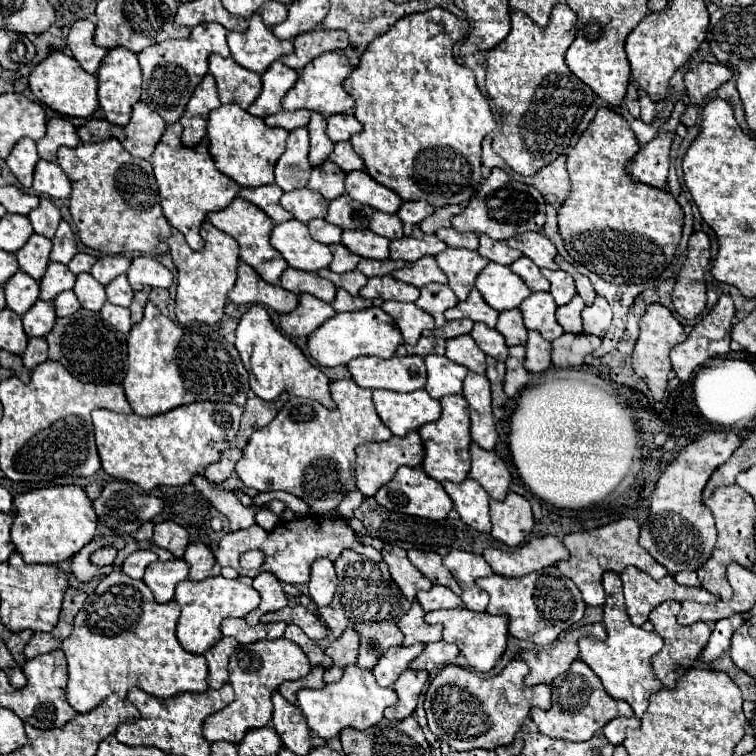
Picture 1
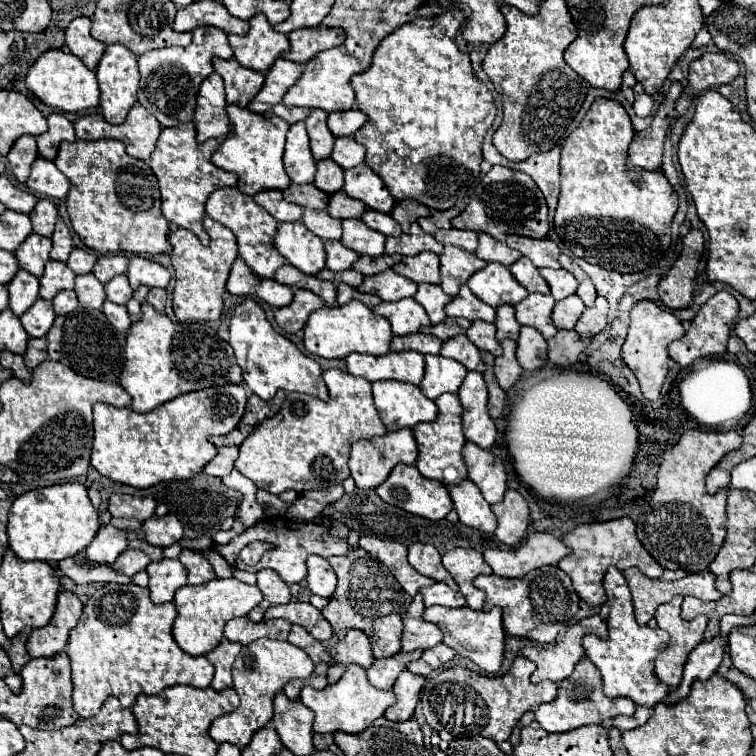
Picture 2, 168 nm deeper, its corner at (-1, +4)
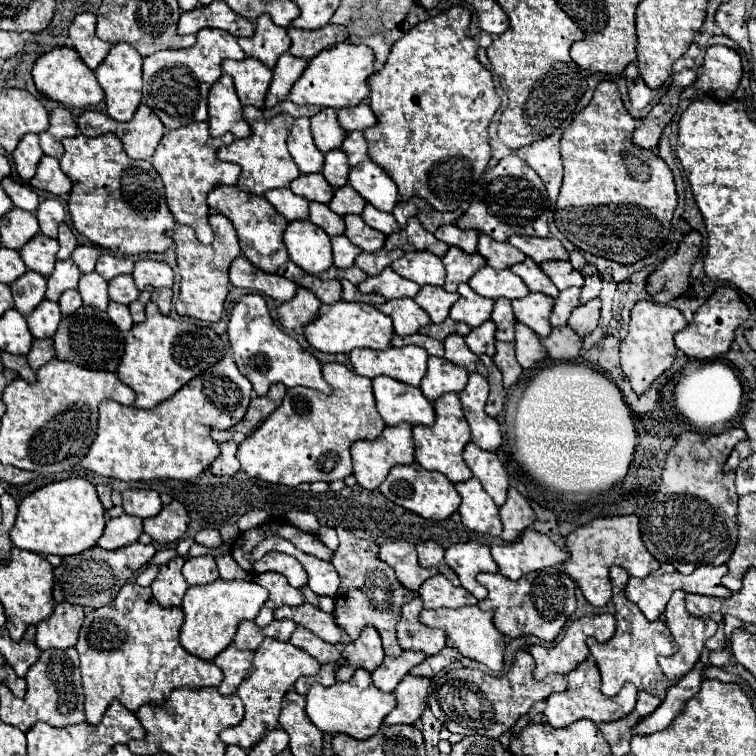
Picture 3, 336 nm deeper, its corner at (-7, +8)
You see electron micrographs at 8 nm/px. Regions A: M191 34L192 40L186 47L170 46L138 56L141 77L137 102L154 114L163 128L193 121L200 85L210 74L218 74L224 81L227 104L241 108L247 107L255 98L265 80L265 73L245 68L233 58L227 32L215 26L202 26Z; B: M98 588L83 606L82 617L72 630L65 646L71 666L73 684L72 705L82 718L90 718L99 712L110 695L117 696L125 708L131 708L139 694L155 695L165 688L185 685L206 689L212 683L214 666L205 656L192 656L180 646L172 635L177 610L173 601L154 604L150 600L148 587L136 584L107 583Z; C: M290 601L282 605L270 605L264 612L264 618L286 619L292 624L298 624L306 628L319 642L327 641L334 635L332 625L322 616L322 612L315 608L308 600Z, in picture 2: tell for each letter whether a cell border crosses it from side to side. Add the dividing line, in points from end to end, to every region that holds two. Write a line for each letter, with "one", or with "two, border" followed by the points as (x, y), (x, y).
A: two, border (232, 58), (225, 59), (216, 56), (211, 61), (213, 72)
B: one
C: one

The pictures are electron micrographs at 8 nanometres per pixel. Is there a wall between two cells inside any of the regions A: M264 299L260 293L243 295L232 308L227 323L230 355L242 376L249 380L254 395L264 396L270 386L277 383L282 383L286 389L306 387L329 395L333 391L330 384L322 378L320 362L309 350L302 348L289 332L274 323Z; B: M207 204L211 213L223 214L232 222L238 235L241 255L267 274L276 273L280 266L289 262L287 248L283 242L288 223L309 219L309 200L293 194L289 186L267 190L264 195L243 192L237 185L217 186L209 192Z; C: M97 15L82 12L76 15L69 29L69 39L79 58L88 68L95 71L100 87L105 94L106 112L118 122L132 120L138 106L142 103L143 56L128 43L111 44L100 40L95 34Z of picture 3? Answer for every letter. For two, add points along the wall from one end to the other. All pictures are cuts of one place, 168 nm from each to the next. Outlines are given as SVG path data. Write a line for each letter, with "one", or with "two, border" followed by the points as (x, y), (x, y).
A: one
B: two, border (262, 195), (274, 208), (288, 222)
C: two, border (113, 45), (95, 68), (95, 71)

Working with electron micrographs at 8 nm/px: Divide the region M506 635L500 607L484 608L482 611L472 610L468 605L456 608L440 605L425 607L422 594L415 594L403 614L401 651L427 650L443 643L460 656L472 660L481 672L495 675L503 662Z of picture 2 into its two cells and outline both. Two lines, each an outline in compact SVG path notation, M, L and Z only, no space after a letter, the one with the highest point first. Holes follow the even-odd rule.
M415 594L412 603L408 605L408 609L403 614L401 651L427 650L438 643L443 643L443 633L440 628L424 620L424 609L422 594Z
M434 605L425 607L424 620L440 628L443 633L443 644L453 648L457 654L472 660L481 672L495 675L499 672L505 653L506 632L502 621L502 609L493 607L482 611L472 610L468 605L462 607L446 607Z

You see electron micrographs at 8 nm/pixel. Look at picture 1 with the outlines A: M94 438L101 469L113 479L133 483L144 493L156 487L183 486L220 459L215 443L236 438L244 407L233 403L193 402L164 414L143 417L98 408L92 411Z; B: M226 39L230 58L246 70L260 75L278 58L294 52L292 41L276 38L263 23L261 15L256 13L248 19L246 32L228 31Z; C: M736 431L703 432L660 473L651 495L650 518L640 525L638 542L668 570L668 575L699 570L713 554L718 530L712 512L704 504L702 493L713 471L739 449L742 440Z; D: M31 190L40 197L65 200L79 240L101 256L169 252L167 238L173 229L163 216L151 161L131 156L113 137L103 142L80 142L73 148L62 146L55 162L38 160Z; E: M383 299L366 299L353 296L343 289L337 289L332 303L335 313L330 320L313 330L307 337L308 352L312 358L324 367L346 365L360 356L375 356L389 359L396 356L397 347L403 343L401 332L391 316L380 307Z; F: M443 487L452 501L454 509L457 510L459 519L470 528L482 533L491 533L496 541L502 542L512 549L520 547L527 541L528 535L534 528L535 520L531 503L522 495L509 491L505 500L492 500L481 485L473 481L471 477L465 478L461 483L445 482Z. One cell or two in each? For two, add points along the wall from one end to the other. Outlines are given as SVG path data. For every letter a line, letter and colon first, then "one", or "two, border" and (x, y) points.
A: one
B: one
C: one
D: two, border (56, 161), (70, 183), (71, 188), (67, 200)
E: two, border (379, 307), (373, 306), (336, 313)
F: two, border (490, 499), (489, 516), (491, 532)

